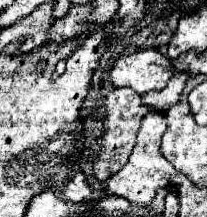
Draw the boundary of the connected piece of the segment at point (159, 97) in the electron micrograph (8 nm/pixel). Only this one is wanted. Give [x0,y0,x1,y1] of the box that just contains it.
[143,73,189,111]

